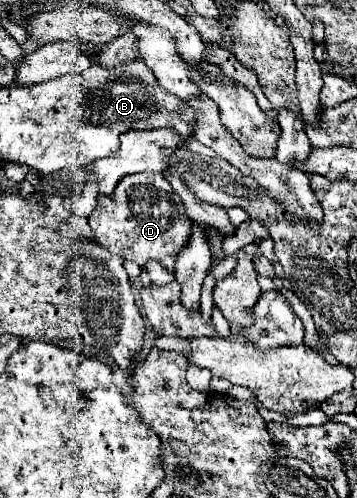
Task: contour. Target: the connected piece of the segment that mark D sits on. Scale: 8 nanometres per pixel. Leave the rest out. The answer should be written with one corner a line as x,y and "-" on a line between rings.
162,173
126,175
110,199
98,197
98,205
88,219
96,243
104,249
120,255
122,259
134,261
140,267
146,265
146,261
156,259
170,273
174,273
178,253
190,241
190,223
192,221
184,211
182,199

